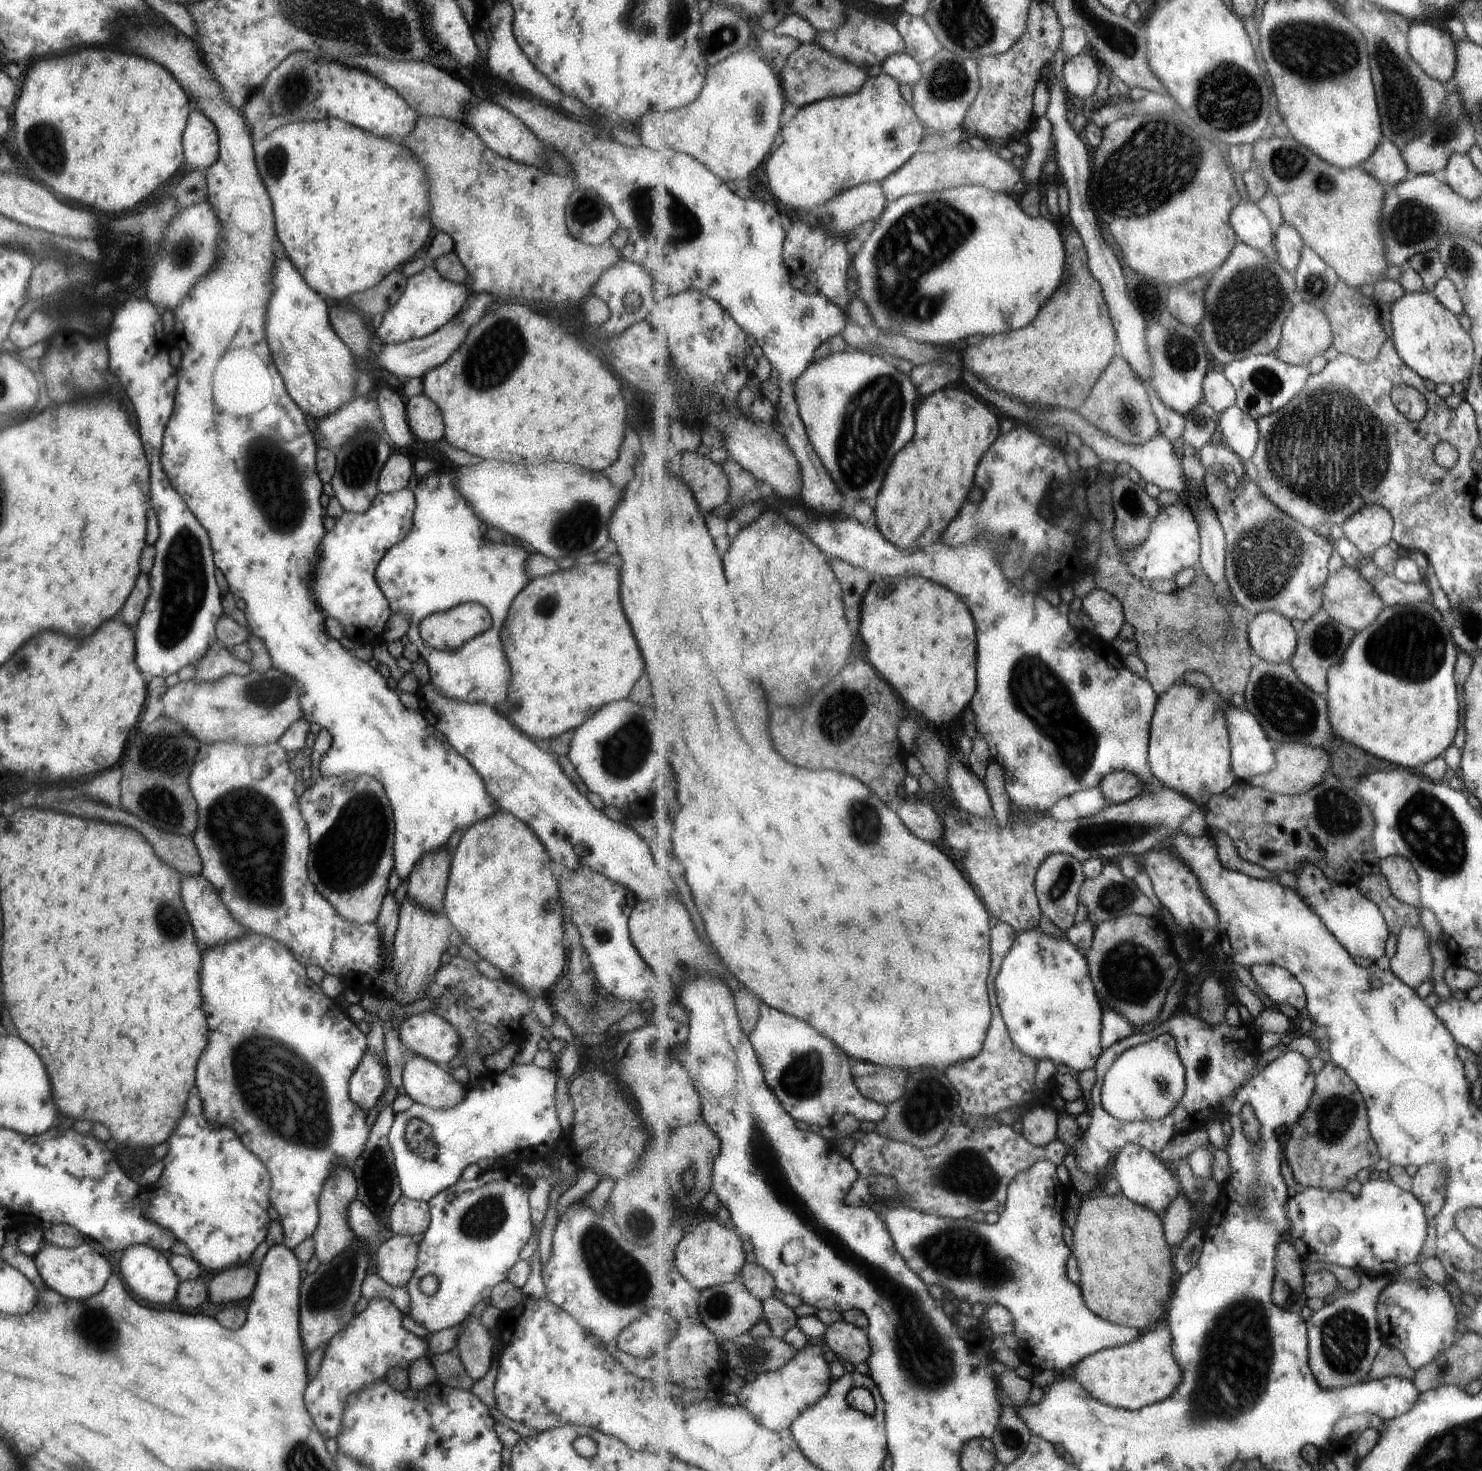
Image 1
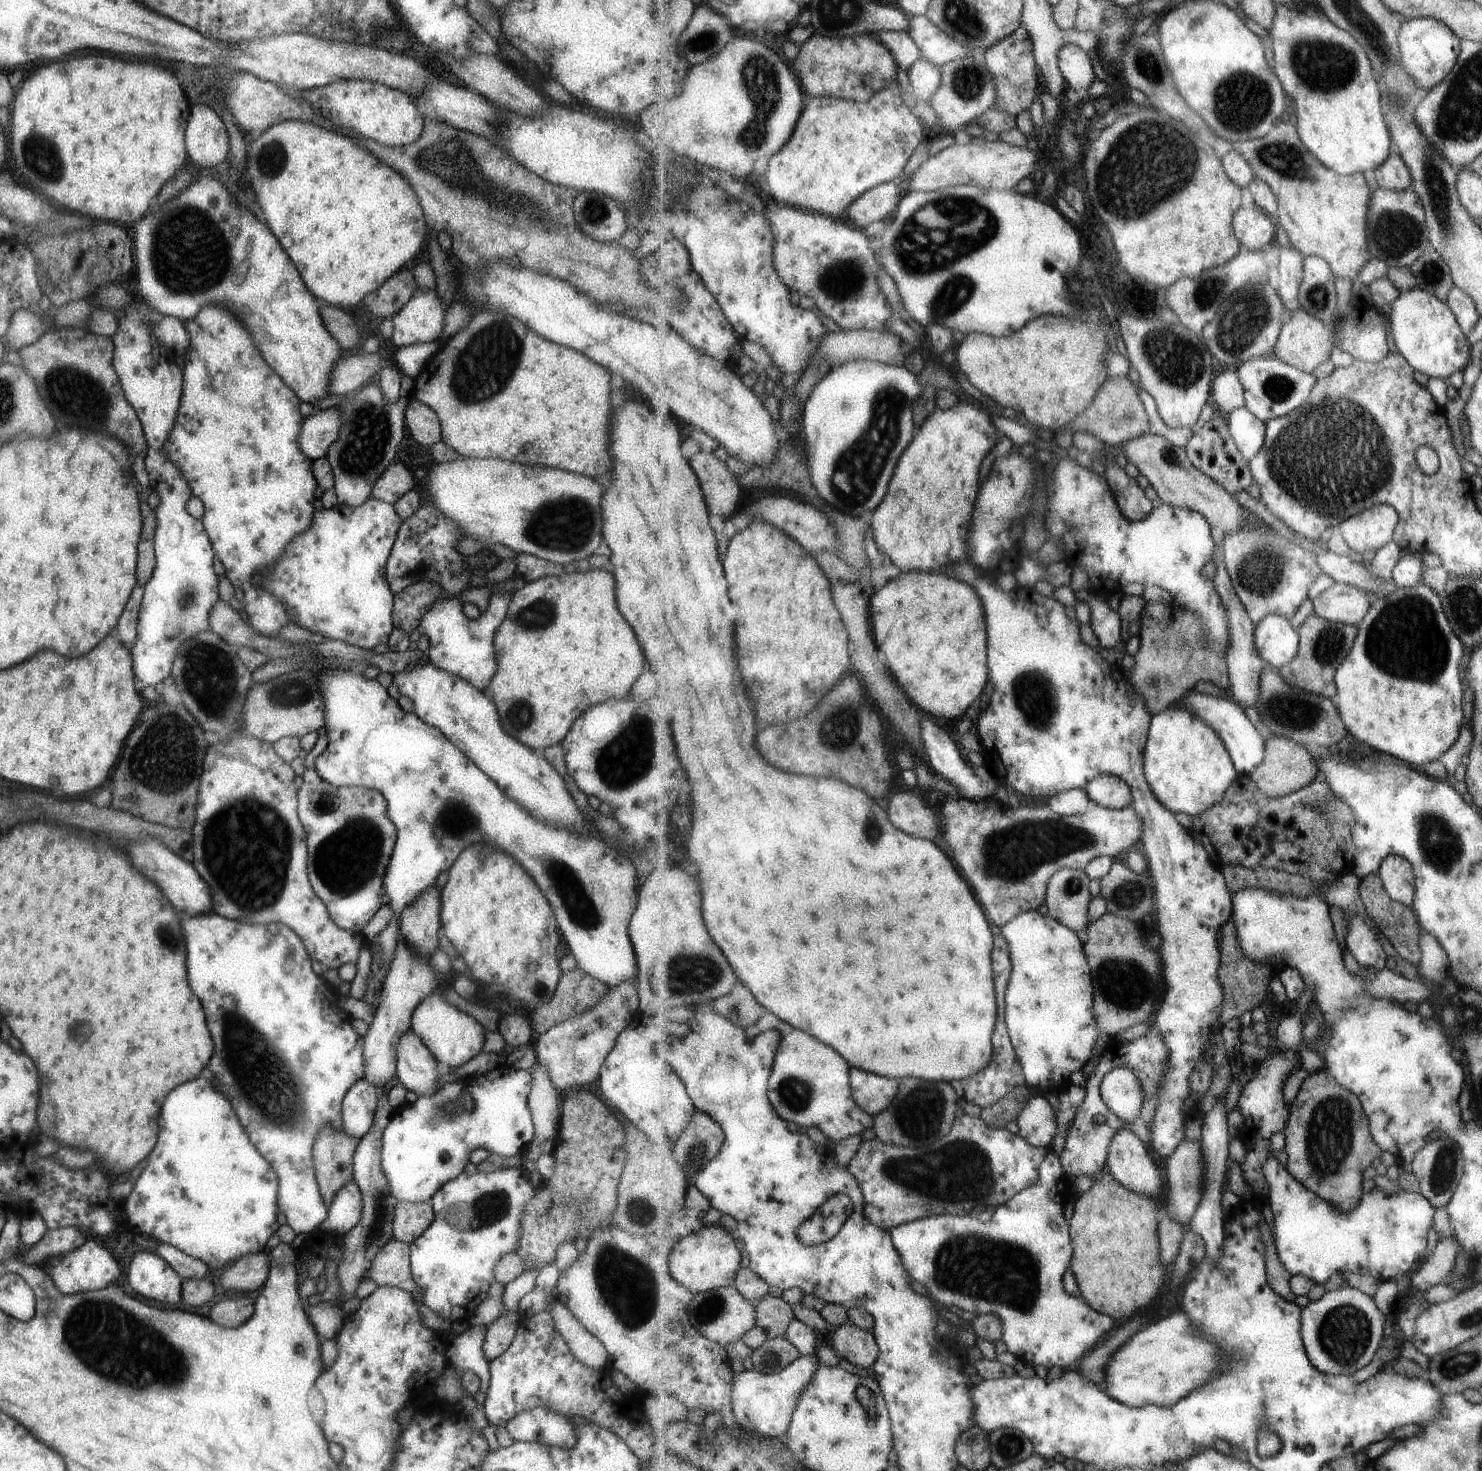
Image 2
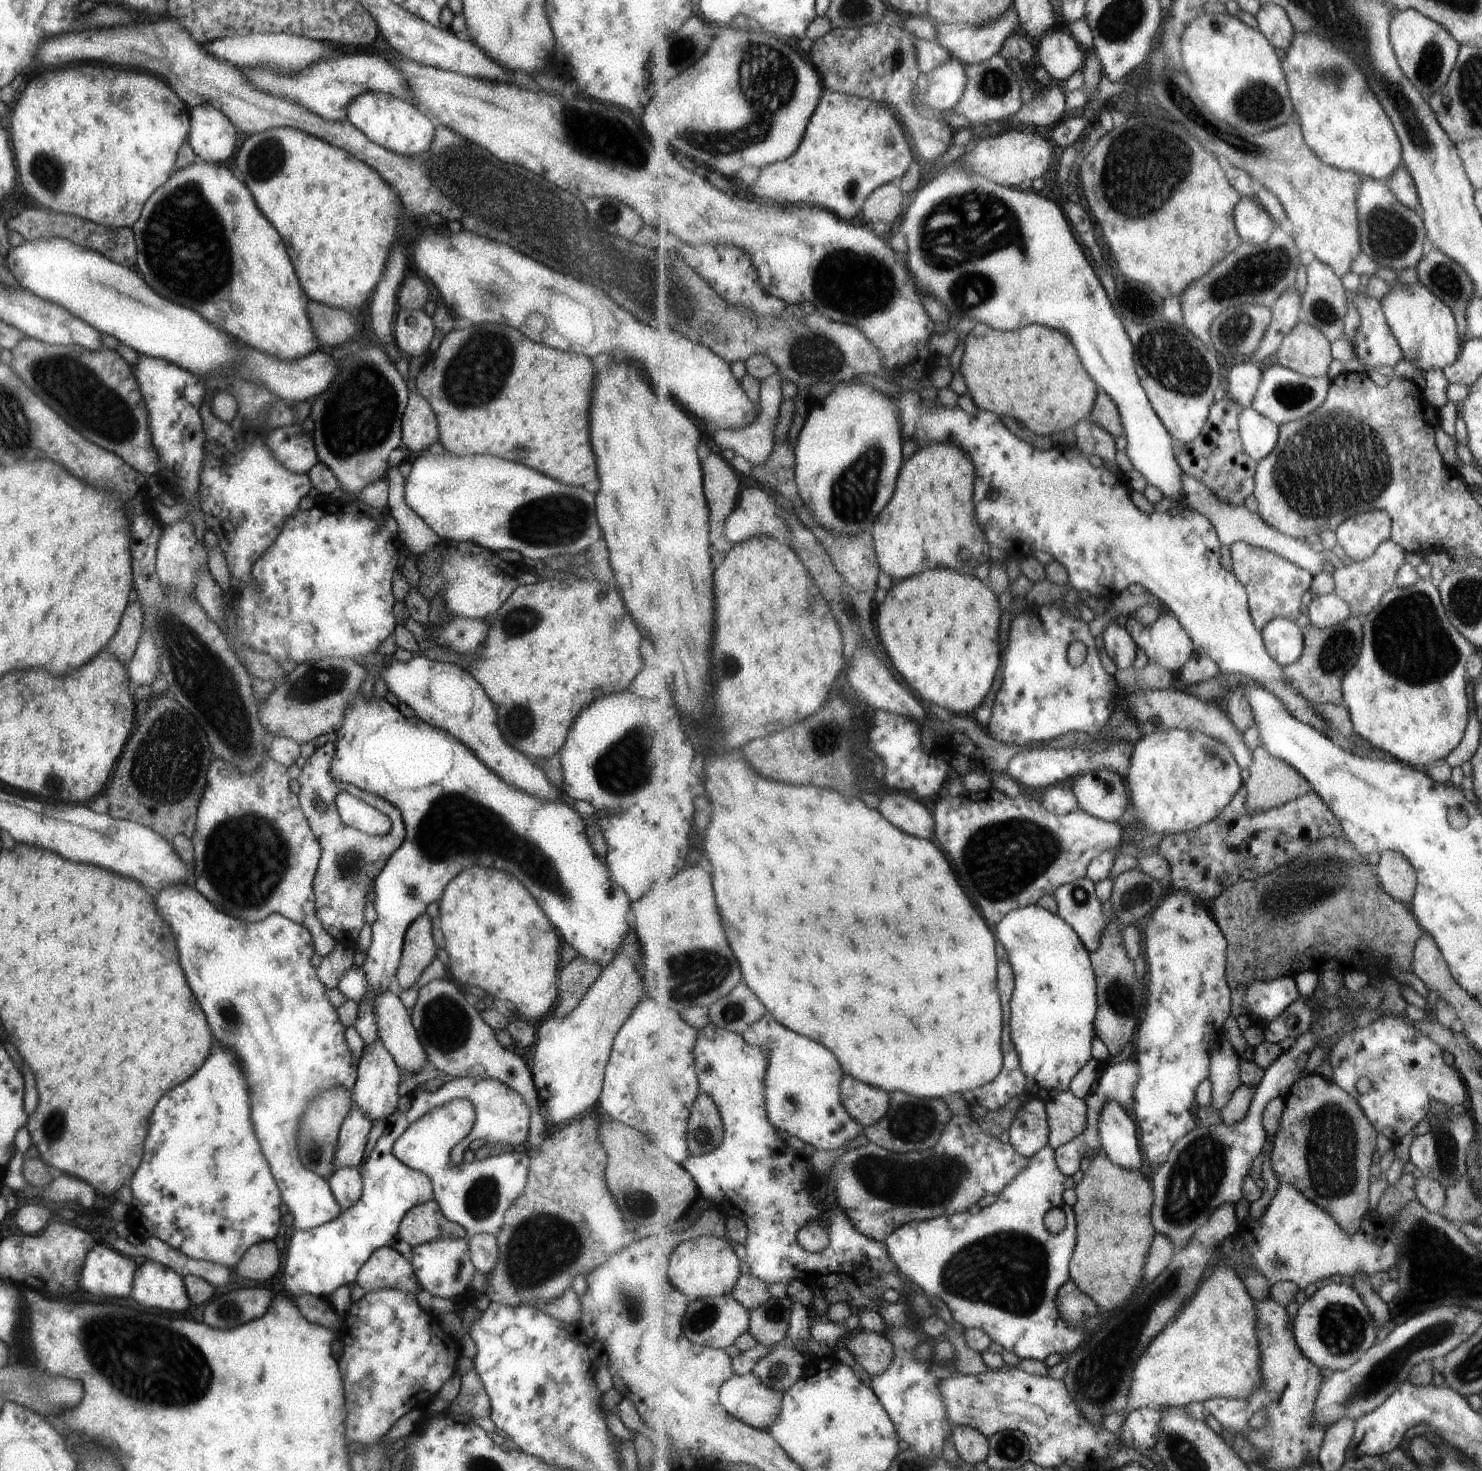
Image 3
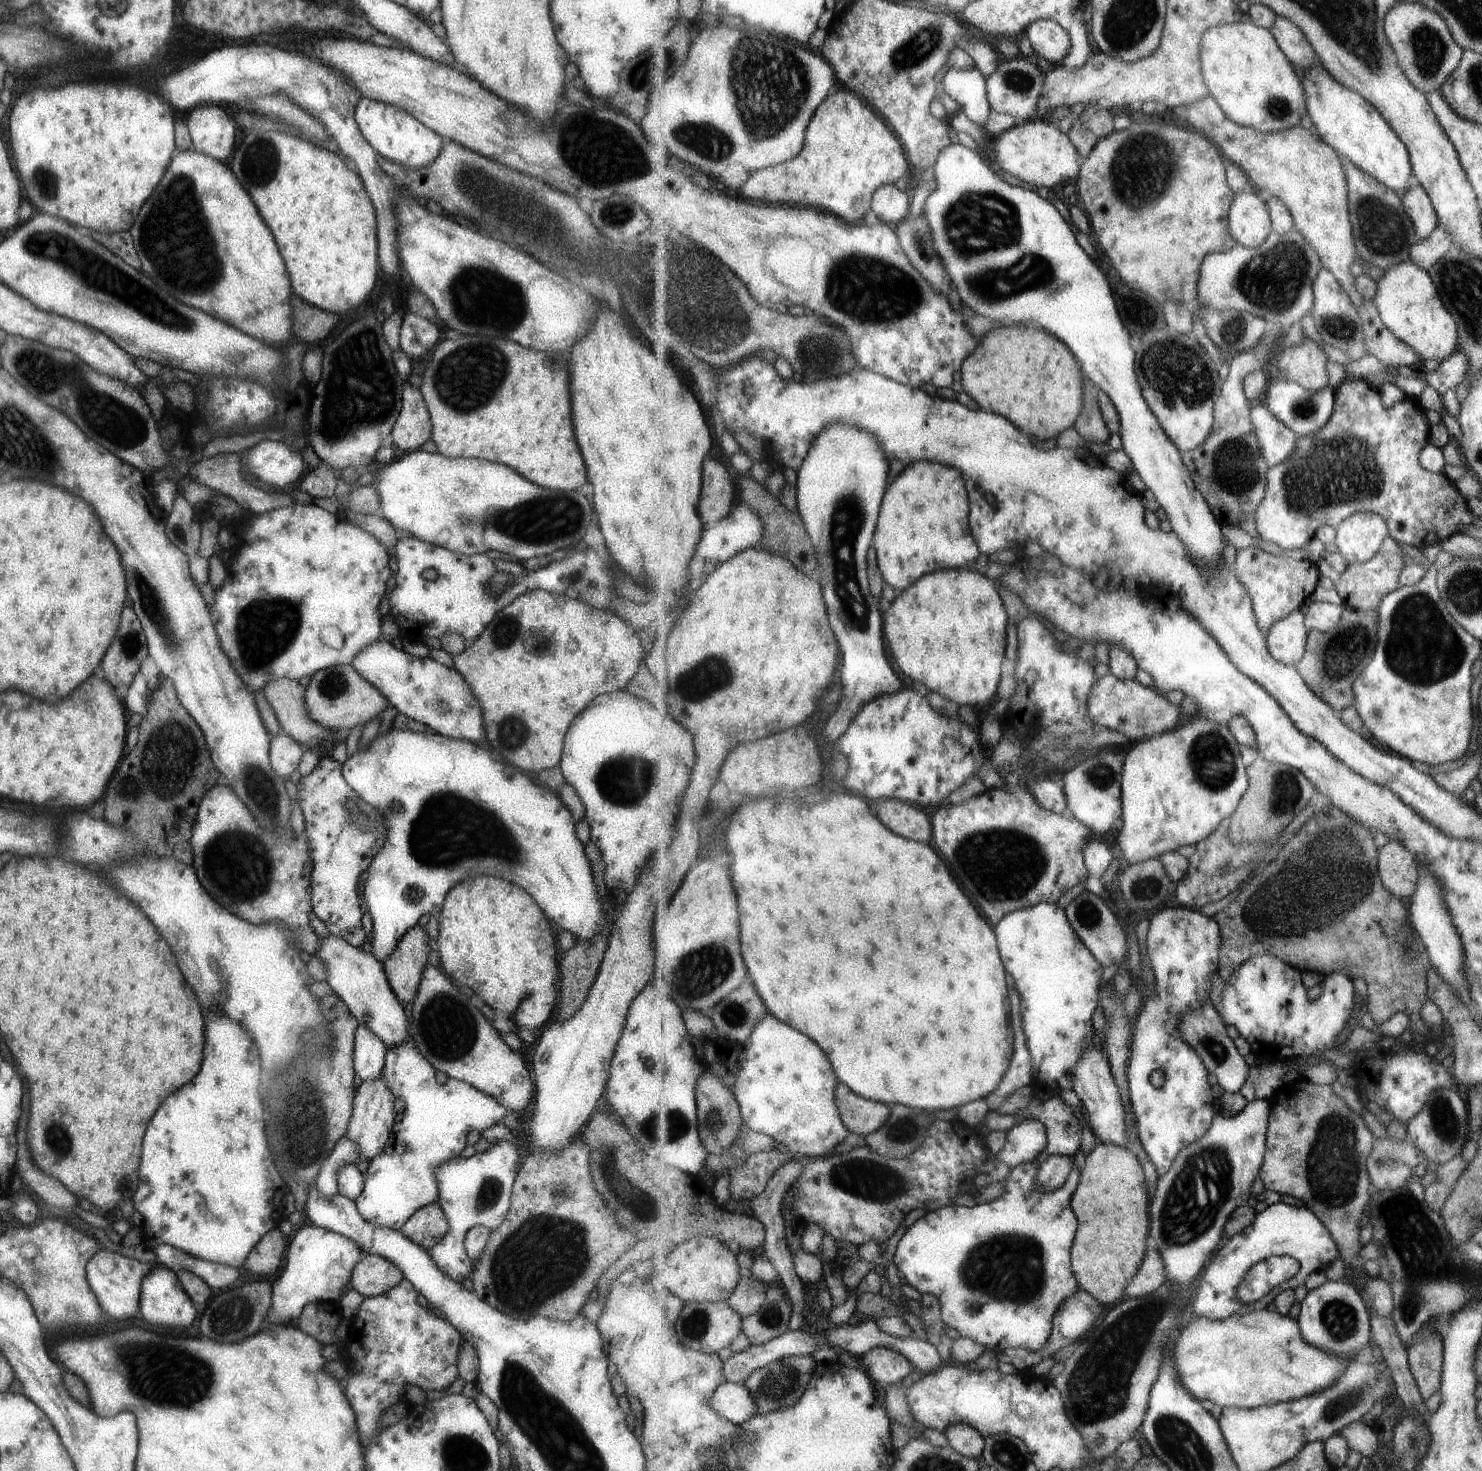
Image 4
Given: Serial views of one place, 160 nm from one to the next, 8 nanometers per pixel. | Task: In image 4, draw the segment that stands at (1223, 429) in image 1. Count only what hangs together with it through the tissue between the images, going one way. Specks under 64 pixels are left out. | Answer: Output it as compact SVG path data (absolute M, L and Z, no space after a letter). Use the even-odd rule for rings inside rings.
M1264 400L1252 404L1252 425L1259 441L1262 457L1271 467L1285 462L1297 446L1299 438L1265 406Z

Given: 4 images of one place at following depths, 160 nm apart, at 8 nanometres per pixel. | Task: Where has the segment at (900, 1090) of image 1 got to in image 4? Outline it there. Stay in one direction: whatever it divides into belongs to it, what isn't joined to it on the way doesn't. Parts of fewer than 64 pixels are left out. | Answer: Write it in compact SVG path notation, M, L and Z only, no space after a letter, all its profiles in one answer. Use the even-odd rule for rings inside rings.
M840 1082L836 1088L836 1103L845 1126L850 1132L864 1137L877 1132L891 1114L885 1104L861 1096L844 1082Z

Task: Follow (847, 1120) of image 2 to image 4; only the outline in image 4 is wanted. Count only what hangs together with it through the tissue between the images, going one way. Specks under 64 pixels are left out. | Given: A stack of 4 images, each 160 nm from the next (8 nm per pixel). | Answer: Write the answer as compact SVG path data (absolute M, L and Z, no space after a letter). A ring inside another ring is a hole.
M769 1012L743 1043L739 1060L734 1093L742 1110L744 1124L751 1130L772 1136L795 1156L803 1156L804 1161L831 1156L833 1150L845 1142L850 1130L845 1126L836 1103L836 1088L840 1080L831 1068L827 1054L813 1040L783 1024Z

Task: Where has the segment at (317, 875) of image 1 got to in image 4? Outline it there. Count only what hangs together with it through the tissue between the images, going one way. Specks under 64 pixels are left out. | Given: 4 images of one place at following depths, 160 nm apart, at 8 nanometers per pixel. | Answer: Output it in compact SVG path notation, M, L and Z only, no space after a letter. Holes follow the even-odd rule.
M320 755L314 768L306 776L300 776L296 795L304 822L304 833L310 856L310 908L316 918L321 920L329 935L345 940L353 947L365 942L361 919L364 914L359 910L361 894L355 892L359 878L365 875L371 859L379 850L386 837L385 826L373 824L375 810L371 805L359 800L359 795L345 782L340 765L330 755ZM354 800L357 806L369 813L372 827L366 831L355 823L346 821L347 807L344 802Z

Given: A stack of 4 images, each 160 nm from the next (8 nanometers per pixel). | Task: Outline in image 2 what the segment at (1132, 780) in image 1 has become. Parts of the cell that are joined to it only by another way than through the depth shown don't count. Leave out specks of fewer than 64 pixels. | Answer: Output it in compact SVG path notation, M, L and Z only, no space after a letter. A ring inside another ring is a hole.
M1101 775L1085 790L1089 793L1093 803L1108 809L1124 809L1133 805L1131 787L1126 780L1113 775Z

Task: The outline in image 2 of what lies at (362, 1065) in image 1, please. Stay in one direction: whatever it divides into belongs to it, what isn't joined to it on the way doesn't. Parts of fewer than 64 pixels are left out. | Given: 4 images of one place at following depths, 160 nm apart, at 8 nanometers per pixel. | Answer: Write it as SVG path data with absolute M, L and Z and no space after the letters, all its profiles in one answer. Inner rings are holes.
M365 1077L358 1078L351 1086L345 1091L340 1106L340 1121L342 1124L341 1132L345 1133L351 1142L357 1142L369 1128L374 1119L374 1112L378 1096L372 1084Z

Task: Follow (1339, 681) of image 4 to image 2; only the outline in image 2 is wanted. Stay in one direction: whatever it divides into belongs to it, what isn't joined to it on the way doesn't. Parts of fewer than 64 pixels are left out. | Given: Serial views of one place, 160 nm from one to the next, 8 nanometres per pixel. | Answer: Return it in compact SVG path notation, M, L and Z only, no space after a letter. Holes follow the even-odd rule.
M1314 612L1304 621L1301 628L1298 629L1298 633L1300 634L1298 655L1285 667L1277 670L1290 685L1295 685L1299 690L1317 693L1332 700L1336 705L1338 703L1338 688L1334 676L1337 668L1344 663L1347 654L1353 648L1357 628L1325 620Z

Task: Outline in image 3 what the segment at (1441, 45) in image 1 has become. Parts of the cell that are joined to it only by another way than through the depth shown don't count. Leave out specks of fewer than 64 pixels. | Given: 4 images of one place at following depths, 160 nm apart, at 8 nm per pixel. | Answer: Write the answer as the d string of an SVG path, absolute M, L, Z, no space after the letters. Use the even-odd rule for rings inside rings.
M1415 9L1396 10L1390 22L1390 37L1400 67L1424 97L1429 99L1446 86L1457 62L1459 44L1442 24Z

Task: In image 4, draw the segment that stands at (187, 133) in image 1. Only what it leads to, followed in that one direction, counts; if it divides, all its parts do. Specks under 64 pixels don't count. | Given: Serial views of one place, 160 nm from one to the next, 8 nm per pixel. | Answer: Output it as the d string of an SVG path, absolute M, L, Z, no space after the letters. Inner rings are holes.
M199 103L187 114L191 148L221 161L229 158L235 144L235 124L222 107Z

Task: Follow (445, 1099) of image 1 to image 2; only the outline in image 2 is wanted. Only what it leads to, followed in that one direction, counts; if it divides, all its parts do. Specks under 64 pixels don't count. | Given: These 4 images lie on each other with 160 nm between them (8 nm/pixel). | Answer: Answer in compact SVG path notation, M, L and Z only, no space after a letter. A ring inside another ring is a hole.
M410 1028L404 1032L398 1040L396 1047L395 1080L401 1082L407 1091L415 1093L417 1096L434 1095L441 1087L437 1082L437 1064L431 1051L423 1044L423 1041Z

